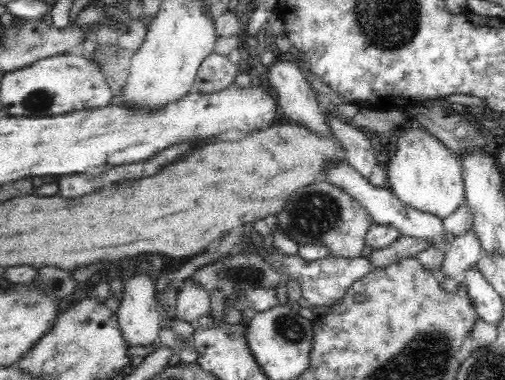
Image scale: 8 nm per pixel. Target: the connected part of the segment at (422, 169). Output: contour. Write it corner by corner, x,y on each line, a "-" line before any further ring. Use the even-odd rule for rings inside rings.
405,129
397,139
397,153
389,161
388,189
404,205
444,220
466,204
463,171
458,157
423,129

